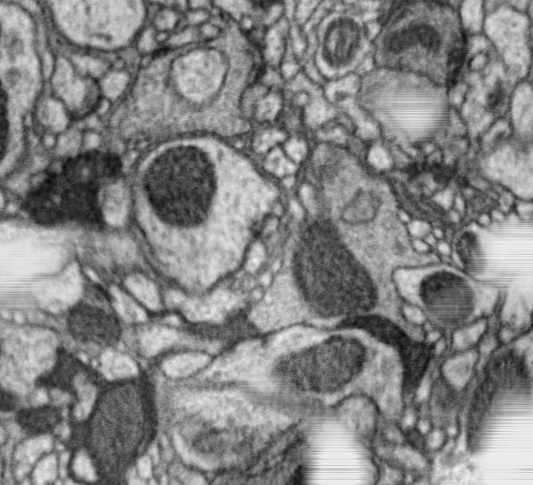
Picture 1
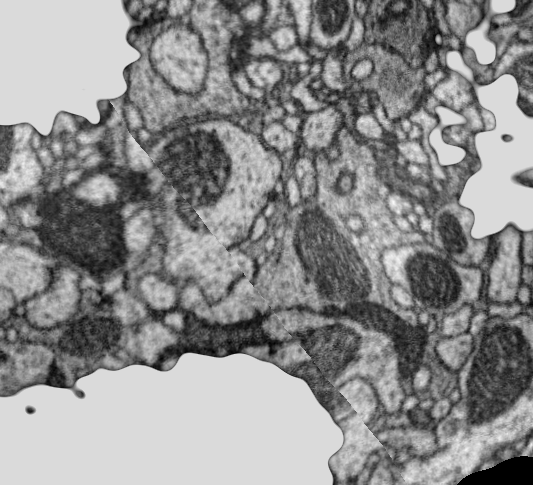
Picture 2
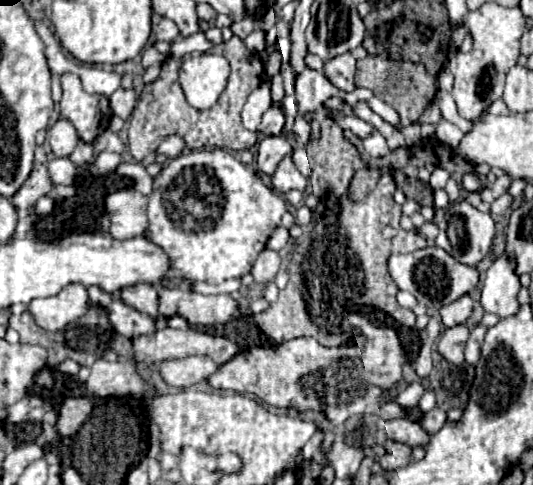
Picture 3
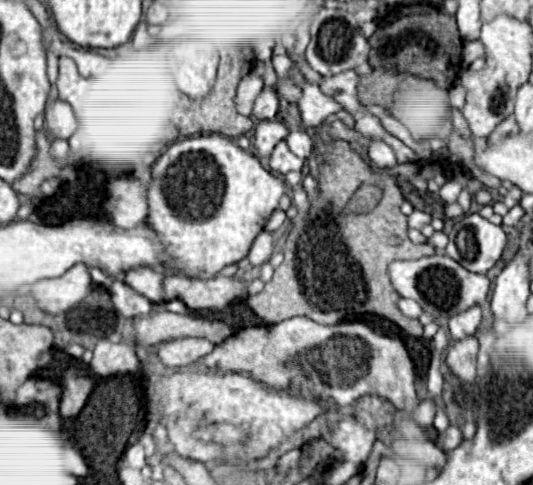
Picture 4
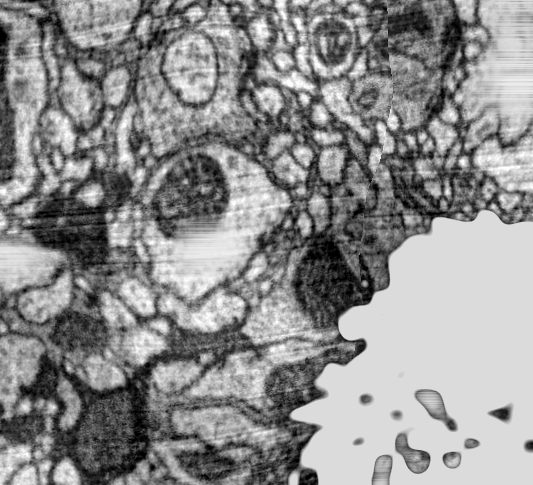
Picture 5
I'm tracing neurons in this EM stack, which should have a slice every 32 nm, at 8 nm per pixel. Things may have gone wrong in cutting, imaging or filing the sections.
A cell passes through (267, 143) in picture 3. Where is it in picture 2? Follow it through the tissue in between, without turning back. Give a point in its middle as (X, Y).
(276, 113)

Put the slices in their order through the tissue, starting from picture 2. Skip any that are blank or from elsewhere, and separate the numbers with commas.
2, 5, 1, 4, 3

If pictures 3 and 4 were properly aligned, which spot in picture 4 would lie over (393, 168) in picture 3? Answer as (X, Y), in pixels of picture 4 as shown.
(401, 180)

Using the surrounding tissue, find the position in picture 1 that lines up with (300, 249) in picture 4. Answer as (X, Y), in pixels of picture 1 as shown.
(298, 256)

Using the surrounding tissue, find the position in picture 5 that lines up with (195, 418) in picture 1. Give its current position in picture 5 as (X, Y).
(191, 438)

